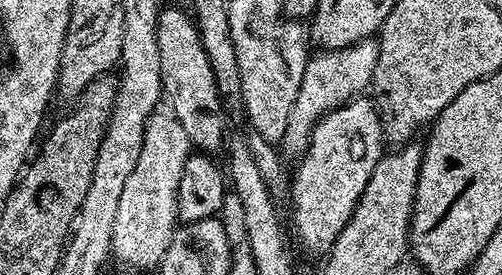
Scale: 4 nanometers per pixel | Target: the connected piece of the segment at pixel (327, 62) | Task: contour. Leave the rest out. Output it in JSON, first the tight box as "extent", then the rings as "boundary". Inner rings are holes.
{"extent":[280,40,378,159],"boundary":[[[374,40],[357,42],[339,50],[322,50],[306,59],[304,80],[300,80],[300,92],[296,92],[292,112],[288,112],[288,128],[280,143],[281,153],[287,159],[297,159],[305,152],[314,126],[324,115],[359,97],[365,91],[362,89],[373,83],[377,59],[378,44]]]}

